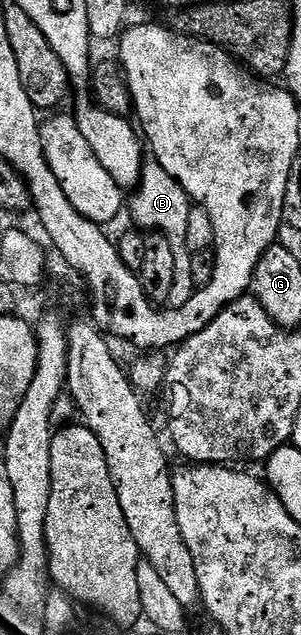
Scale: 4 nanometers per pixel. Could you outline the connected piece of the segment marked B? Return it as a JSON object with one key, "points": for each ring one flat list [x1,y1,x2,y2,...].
{"points":[[154,160,144,161,143,174,139,178,139,185,135,187,129,198,131,218,136,227,143,232,158,232,173,248,173,265,177,267,177,280,173,284,173,292,169,292,169,303,178,308,189,304,189,300,197,289,193,280,193,264,191,263,191,249,187,246,189,232,189,212,192,208,191,197,181,188,181,184,161,164]]}

